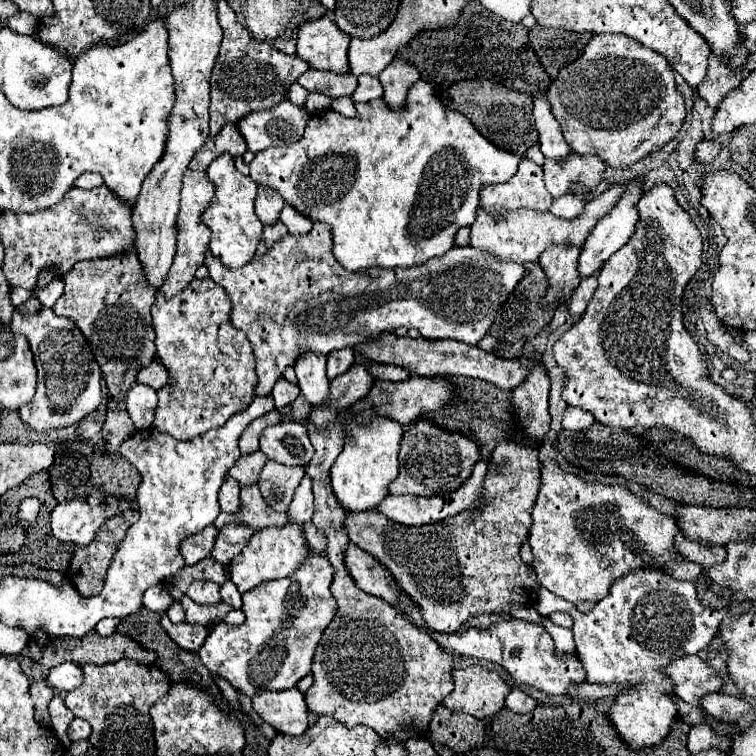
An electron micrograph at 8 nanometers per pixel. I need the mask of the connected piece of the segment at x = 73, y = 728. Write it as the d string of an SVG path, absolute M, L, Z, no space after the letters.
M74 719L74 721L70 723L70 727L68 727L68 737L70 737L72 741L88 739L88 737L90 737L90 733L92 733L90 723L88 723L88 721L84 721L84 719Z

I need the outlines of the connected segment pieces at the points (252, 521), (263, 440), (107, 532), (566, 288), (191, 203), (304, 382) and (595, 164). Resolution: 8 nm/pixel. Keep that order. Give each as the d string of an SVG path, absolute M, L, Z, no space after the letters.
M248 485L248 487L242 487L242 513L240 515L226 515L226 513L220 513L218 519L214 521L214 525L218 525L218 529L222 525L226 525L226 521L242 521L246 525L252 525L256 529L264 529L264 527L284 527L288 525L288 515L286 513L278 513L278 511L272 511L262 495L260 495L260 489L256 485Z
M284 421L274 427L266 427L260 433L260 451L282 465L308 465L314 455L314 447L308 439L308 429L302 423Z
M124 511L112 519L108 519L102 529L96 533L94 541L88 545L88 547L76 547L74 551L74 559L70 563L70 569L68 569L68 579L72 581L72 585L82 593L82 595L98 595L102 591L102 585L104 585L104 579L106 579L106 571L110 567L110 561L118 549L118 545L122 543L124 539L124 533L128 531L130 525L134 525L138 519L138 511Z
M550 245L540 257L540 265L544 267L550 289L546 293L546 305L550 301L566 301L570 299L572 291L578 287L580 277L578 277L578 247L572 245Z
M186 171L182 177L182 199L180 199L180 213L178 213L178 249L174 255L174 263L168 271L168 277L164 281L164 285L160 287L160 291L166 297L174 297L176 293L180 293L182 289L186 289L186 285L194 279L196 269L204 263L204 253L208 249L208 241L210 241L210 229L202 223L200 215L204 211L204 207L210 203L210 197L214 195L214 185L208 181L204 171Z
M304 351L294 363L298 387L310 405L322 405L330 391L330 379L326 377L326 355Z
M570 155L562 165L546 159L544 181L552 197L562 197L570 193L570 185L580 181L584 189L592 189L604 177L606 165L598 161L596 155Z

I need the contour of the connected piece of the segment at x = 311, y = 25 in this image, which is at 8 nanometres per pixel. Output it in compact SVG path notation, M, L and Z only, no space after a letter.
M330 17L306 21L298 31L298 57L312 69L348 73L350 35L342 33Z

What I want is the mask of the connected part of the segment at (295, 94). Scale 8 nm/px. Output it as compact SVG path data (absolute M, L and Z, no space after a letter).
M296 83L296 85L290 85L290 89L288 89L288 99L290 99L294 105L304 107L306 97L308 97L308 91L302 89L302 85L298 85L298 83Z

